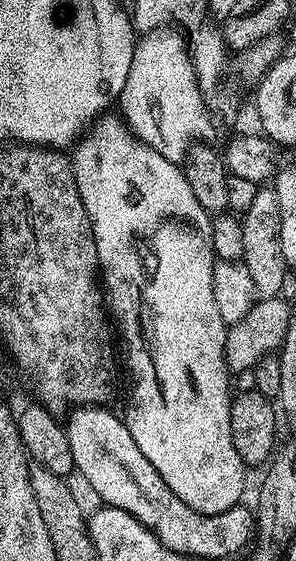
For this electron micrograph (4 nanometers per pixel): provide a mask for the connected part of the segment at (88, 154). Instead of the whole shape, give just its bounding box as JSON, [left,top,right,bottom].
[70,112,248,514]

